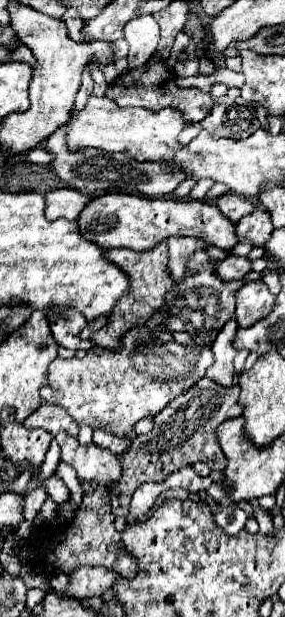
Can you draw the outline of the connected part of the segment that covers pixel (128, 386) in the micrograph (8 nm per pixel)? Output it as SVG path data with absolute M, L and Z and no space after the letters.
M197 251L187 263L183 285L173 285L153 319L121 339L121 353L95 347L81 359L56 357L51 361L49 383L57 393L57 405L73 415L77 423L91 427L99 423L105 427L133 427L143 417L155 417L161 395L165 407L197 383L213 363L211 343L235 315L235 293L241 285L241 281L221 281L205 251Z

